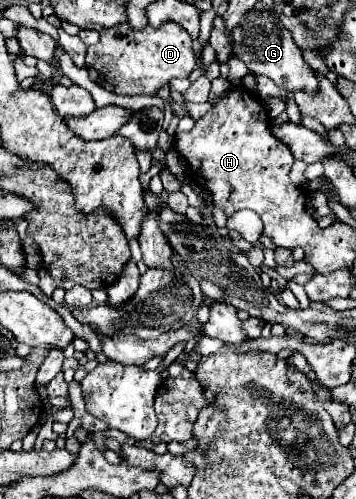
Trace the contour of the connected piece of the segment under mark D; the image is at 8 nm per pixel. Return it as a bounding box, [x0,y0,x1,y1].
[86,23,196,95]

